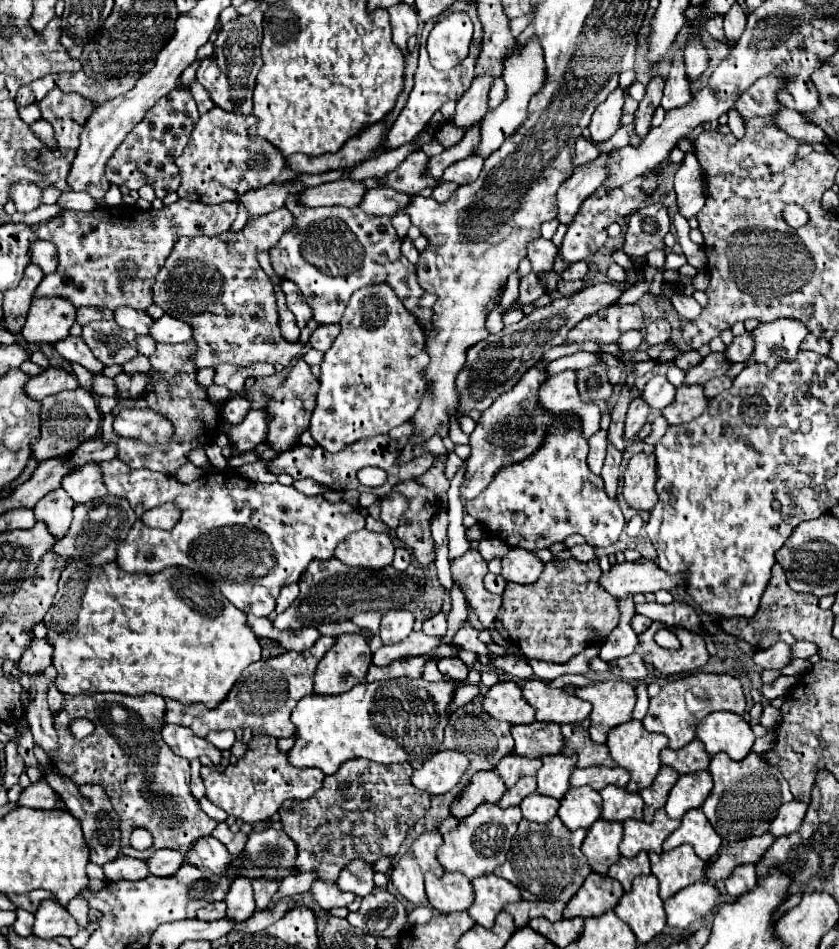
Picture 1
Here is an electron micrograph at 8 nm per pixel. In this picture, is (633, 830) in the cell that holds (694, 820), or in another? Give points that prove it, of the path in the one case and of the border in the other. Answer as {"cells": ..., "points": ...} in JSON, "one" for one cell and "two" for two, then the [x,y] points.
{"cells":"two","points":[[663,852],[662,845],[664,844],[664,841],[674,831],[676,831],[678,827],[680,827],[681,820]]}

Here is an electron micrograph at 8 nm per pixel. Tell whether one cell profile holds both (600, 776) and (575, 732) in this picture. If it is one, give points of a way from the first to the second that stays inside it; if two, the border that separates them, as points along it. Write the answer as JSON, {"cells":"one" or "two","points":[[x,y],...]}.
{"cells":"two","points":[[577,766],[579,768],[586,768],[596,765],[605,765],[608,767],[617,766]]}

